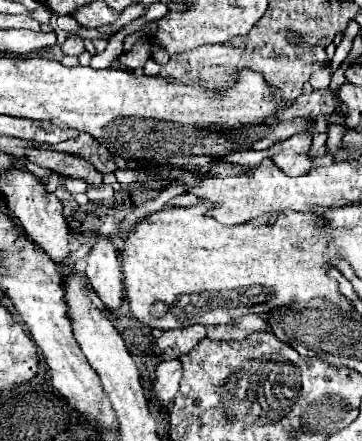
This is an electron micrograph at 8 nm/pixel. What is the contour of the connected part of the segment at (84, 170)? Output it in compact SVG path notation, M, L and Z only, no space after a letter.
M36 146L24 148L26 156L24 160L30 160L42 168L48 168L56 174L70 176L70 178L82 178L88 184L102 184L102 174L90 164L86 158L78 154L68 154L68 152L58 152L58 150L42 150Z

